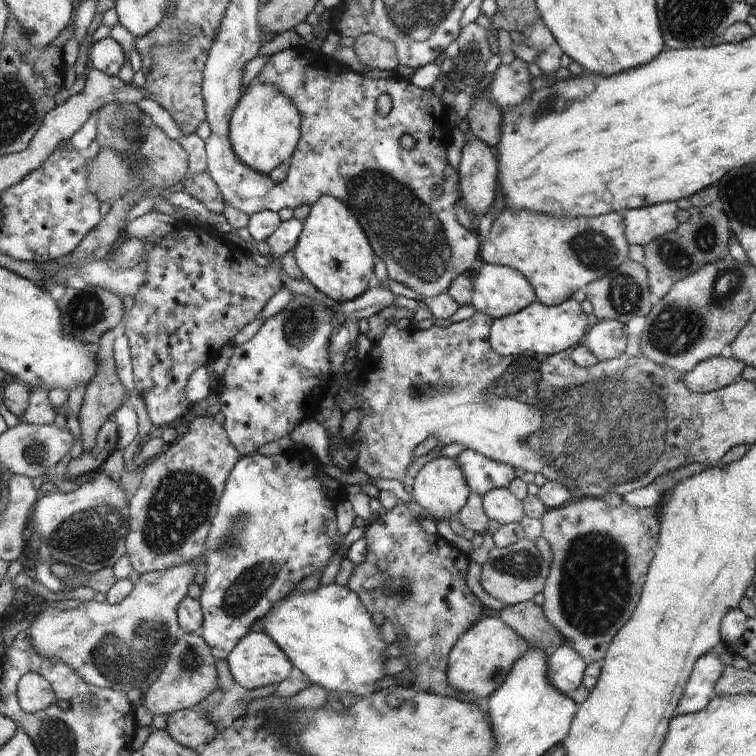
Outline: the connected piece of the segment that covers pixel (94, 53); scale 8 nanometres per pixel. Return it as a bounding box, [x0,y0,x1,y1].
[89,36,124,76]

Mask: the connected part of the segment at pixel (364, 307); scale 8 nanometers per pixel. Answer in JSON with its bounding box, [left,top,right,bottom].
[338,285,394,322]

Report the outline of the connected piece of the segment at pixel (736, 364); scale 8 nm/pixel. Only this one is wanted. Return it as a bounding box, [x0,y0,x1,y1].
[685,357,745,393]

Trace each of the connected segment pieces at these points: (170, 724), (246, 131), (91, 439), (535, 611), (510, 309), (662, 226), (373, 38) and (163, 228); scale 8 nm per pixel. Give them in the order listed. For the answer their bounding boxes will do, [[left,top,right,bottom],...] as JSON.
[[166,709,218,748],[229,78,301,175],[78,328,128,452],[500,601,564,655],[471,263,537,319],[623,201,680,246],[352,33,400,71],[123,212,176,241]]

